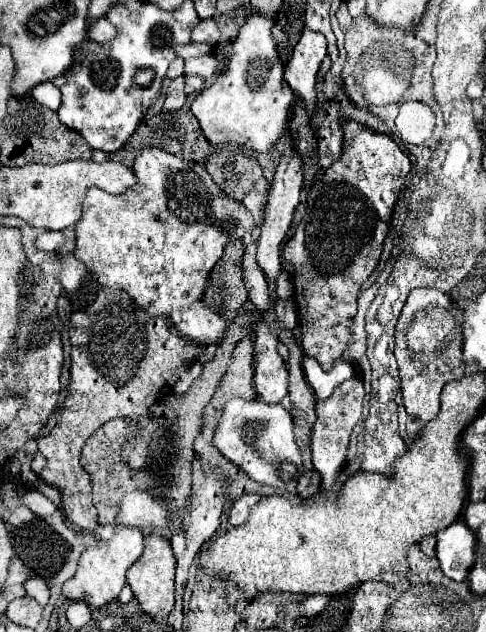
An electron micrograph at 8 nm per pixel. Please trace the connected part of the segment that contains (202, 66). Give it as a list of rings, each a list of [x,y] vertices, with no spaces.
[[[205,55],[205,57],[195,57],[185,61],[185,75],[199,75],[203,79],[209,79],[215,75],[219,67],[219,61],[215,55]]]

